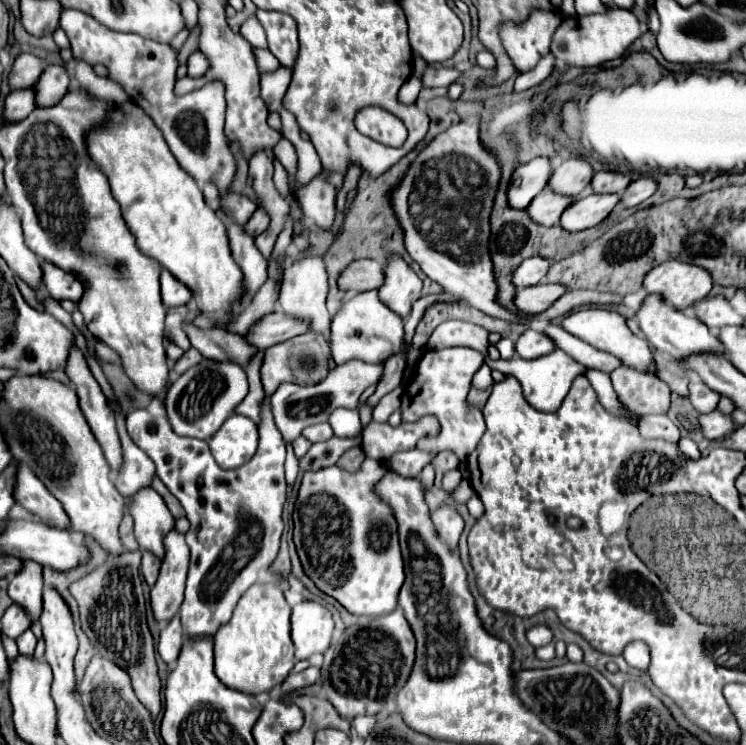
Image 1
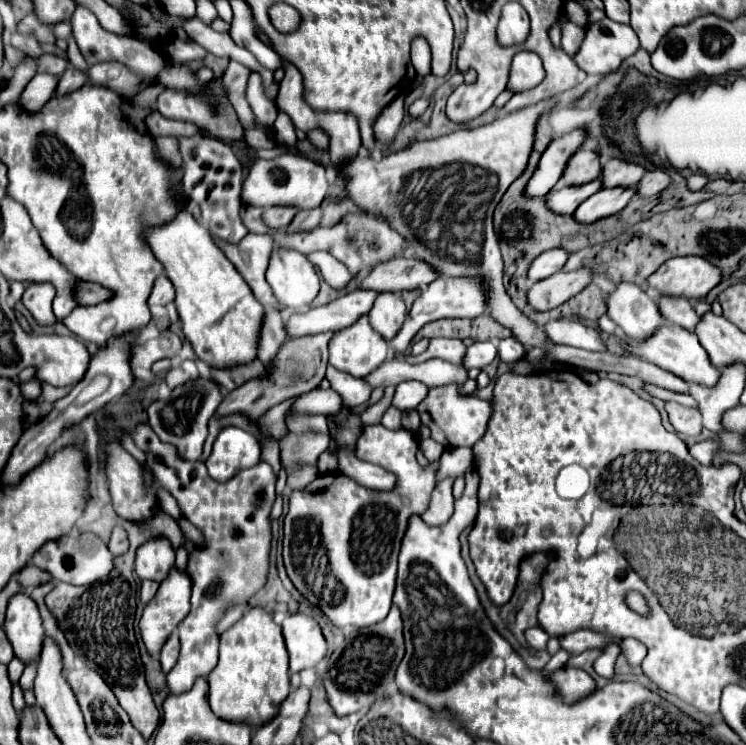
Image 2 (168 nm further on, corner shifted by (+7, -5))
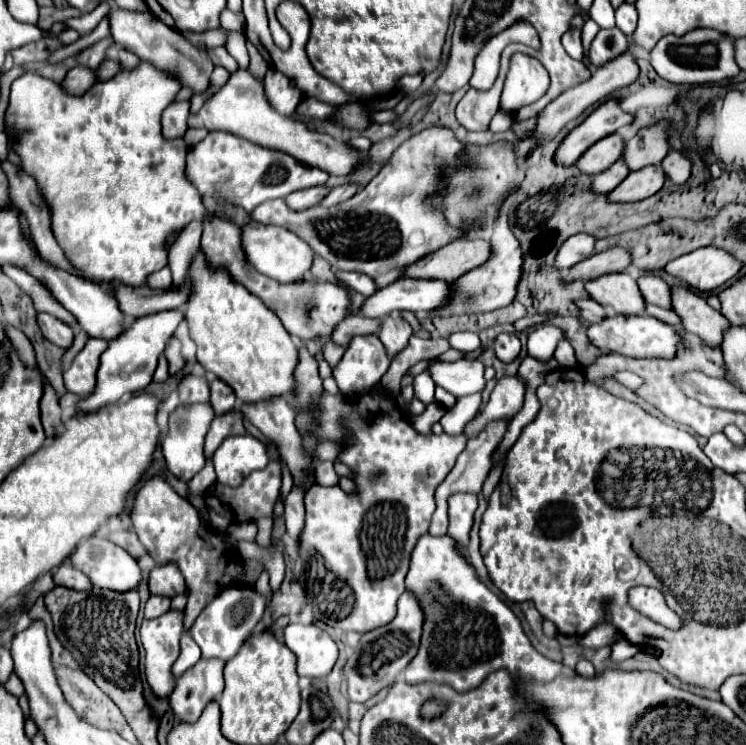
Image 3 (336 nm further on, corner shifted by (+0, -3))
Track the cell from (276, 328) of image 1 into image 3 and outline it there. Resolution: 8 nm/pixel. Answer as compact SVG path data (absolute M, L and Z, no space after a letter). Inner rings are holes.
M398 279L392 285L378 289L370 295L360 313L364 317L382 319L394 311L414 311L414 313L430 313L444 305L450 295L450 283L446 281L426 281L426 279Z

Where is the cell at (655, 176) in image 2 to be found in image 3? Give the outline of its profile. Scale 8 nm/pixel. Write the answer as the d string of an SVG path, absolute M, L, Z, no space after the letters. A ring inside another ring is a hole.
M672 151L664 157L664 161L660 163L660 169L664 171L664 175L670 183L680 185L690 177L690 159L678 151Z

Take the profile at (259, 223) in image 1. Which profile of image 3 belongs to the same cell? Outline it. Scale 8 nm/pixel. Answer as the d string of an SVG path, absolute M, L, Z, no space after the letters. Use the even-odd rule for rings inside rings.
M310 187L304 191L296 191L286 197L286 205L292 211L304 211L318 205L326 197L326 193L328 193L328 187Z

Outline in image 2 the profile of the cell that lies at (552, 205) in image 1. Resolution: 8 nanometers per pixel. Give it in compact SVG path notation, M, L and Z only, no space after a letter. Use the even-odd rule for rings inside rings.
M597 177L595 181L589 181L585 185L577 185L577 187L565 187L561 191L553 191L547 197L547 205L549 209L553 209L559 215L573 215L573 211L585 201L589 199L593 193L597 193L603 187L603 179Z

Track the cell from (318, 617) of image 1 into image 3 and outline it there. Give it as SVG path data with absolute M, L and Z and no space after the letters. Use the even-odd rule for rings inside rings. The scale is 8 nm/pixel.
M288 625L284 629L284 643L298 657L298 675L324 677L332 671L338 657L336 643L316 625Z

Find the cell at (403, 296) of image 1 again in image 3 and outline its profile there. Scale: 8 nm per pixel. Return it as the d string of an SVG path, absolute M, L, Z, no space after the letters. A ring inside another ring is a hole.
M398 313L388 315L388 317L382 319L378 337L384 343L384 347L388 351L388 357L394 357L398 353L398 349L404 349L404 345L412 337L412 327L402 315L398 315Z

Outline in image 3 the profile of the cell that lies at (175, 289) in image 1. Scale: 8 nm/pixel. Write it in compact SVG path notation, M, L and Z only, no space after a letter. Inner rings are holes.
M164 267L156 273L152 273L152 277L148 277L148 287L150 289L170 289L172 287L172 275L170 269Z

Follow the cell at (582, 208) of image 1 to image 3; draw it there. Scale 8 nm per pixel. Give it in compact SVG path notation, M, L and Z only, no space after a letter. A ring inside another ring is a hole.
M648 167L632 171L614 191L608 193L610 203L636 203L640 199L652 197L664 185L666 177L660 173L660 167Z

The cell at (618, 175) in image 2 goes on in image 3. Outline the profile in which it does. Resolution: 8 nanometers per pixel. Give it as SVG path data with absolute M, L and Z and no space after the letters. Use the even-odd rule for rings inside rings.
M666 123L646 127L626 143L622 159L630 171L638 171L650 165L660 165L660 161L666 157L670 149L664 129L666 129Z

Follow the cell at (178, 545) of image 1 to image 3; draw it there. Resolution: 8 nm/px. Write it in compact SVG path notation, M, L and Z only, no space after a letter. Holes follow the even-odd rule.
M168 609L164 615L156 619L144 619L140 627L140 639L146 649L146 679L158 697L168 697L174 689L170 669L180 653L178 643L180 643L182 631L184 631L184 609Z

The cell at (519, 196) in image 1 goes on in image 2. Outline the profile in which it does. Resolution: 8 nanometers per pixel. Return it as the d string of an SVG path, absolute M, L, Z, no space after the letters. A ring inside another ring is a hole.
M573 129L557 139L551 141L551 145L545 149L537 171L533 173L529 185L527 185L527 193L531 197L543 197L547 195L553 185L559 181L559 177L563 175L563 169L569 161L569 157L583 145L587 133L583 129Z

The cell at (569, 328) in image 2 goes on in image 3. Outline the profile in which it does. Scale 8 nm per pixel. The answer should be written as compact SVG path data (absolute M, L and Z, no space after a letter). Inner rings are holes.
M542 323L542 325L536 325L536 329L530 333L530 357L534 357L536 361L550 361L558 343L562 339L568 339L566 337L566 331L556 327L556 325L550 325L550 323Z

